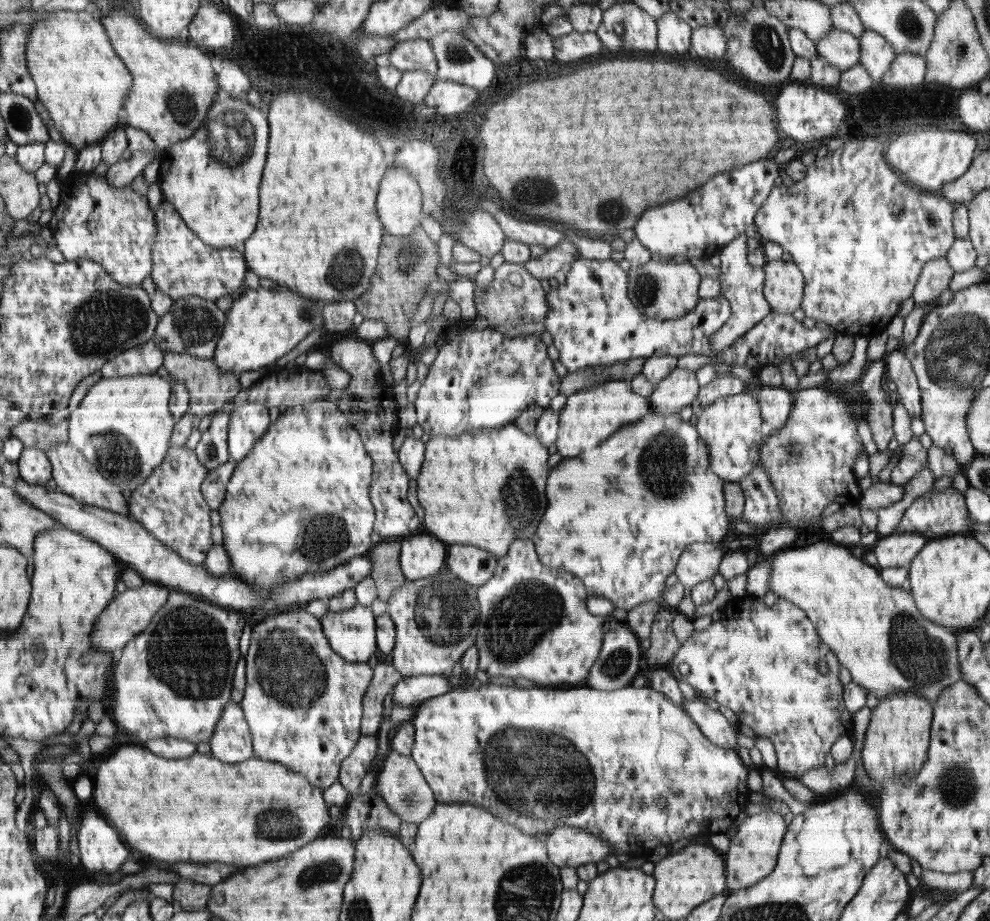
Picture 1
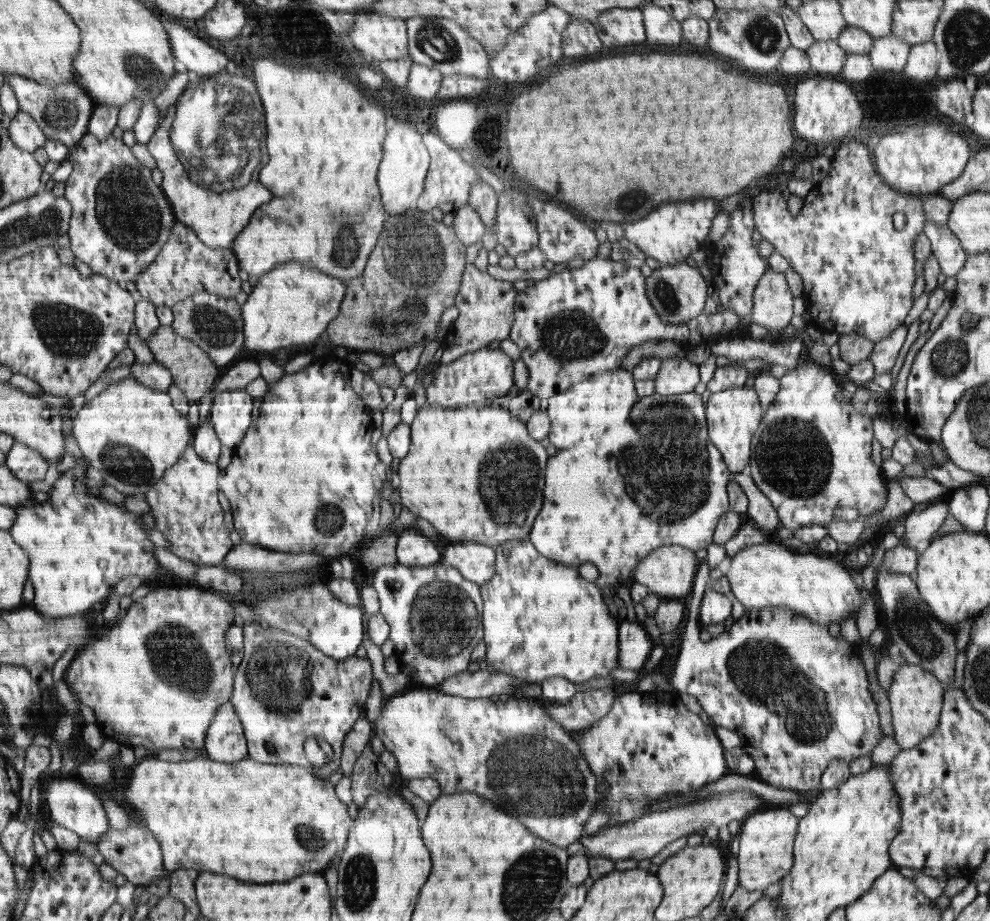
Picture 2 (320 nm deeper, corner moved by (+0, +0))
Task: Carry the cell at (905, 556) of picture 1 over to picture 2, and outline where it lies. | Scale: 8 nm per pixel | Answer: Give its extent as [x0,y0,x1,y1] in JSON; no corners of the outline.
[900,503,949,552]

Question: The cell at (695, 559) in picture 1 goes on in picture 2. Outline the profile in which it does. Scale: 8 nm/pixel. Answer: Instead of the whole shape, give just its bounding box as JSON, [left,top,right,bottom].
[634,545,700,600]

